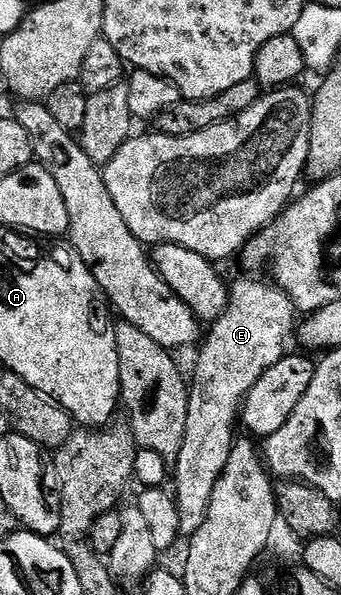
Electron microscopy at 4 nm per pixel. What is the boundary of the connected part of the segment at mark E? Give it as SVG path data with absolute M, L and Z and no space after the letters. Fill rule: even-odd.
M231 281L229 285L229 292L227 295L227 306L225 311L216 321L210 322L208 331L206 330L205 336L202 338L201 344L198 346L197 352L199 352L199 358L195 361L195 381L190 382L189 396L187 399L187 418L185 419L185 439L181 443L181 451L179 457L173 462L173 469L175 469L175 489L173 488L173 496L177 507L179 508L180 519L180 534L184 538L190 539L197 527L201 527L201 523L205 523L205 515L209 511L209 499L213 499L213 487L217 487L217 479L221 479L221 471L225 471L225 463L229 463L229 455L231 454L231 447L237 440L237 434L235 434L235 425L237 429L237 422L241 417L241 410L243 407L243 401L249 395L249 391L257 383L257 379L261 379L261 375L265 375L265 371L269 371L269 367L273 367L273 363L277 363L282 357L288 356L289 349L287 344L293 341L293 334L297 329L297 310L294 303L289 299L289 295L285 290L280 289L278 285L267 281Z

